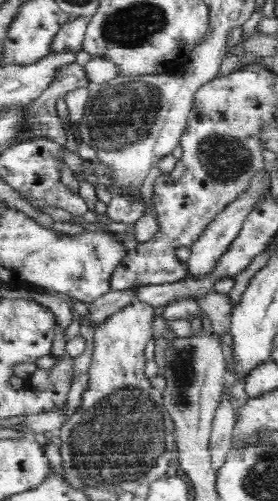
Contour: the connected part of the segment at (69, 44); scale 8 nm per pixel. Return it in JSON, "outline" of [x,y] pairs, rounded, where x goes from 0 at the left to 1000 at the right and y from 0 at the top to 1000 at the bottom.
{"outline":[[[281,34],[234,44],[187,74],[176,108],[295,102],[317,42],[313,36]]]}

